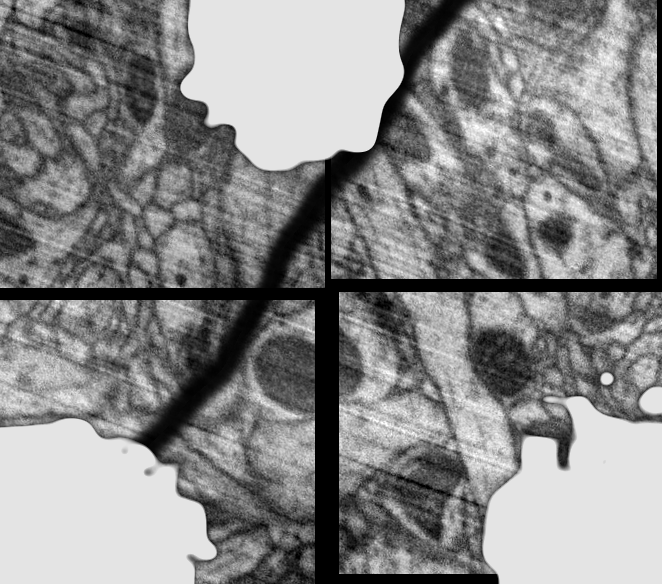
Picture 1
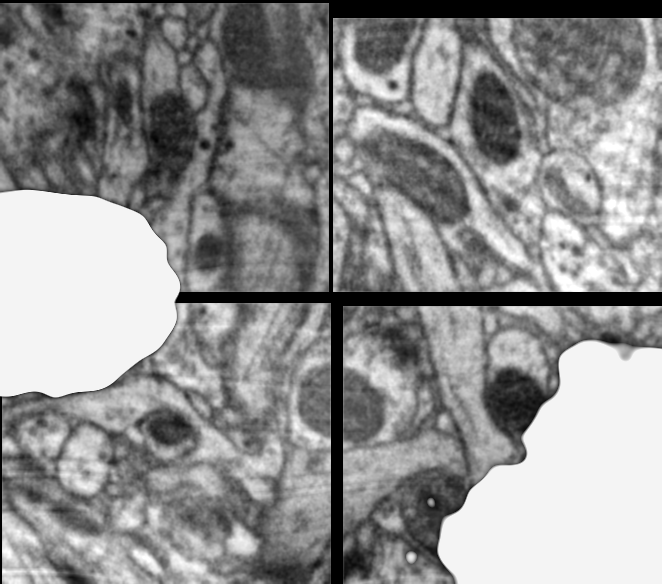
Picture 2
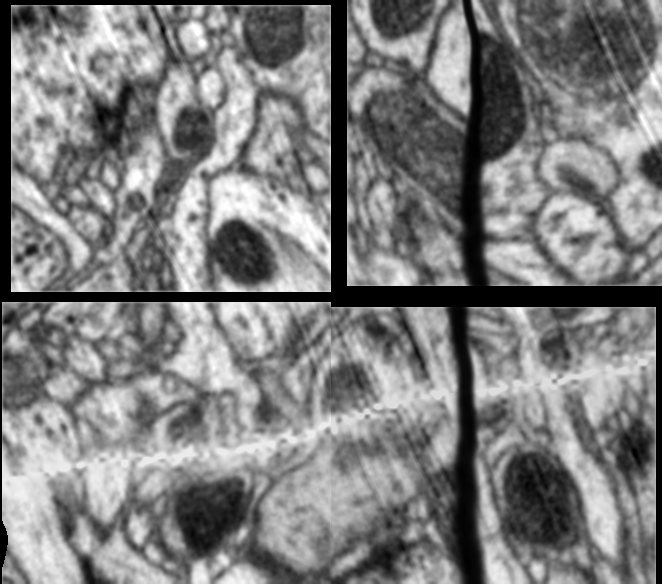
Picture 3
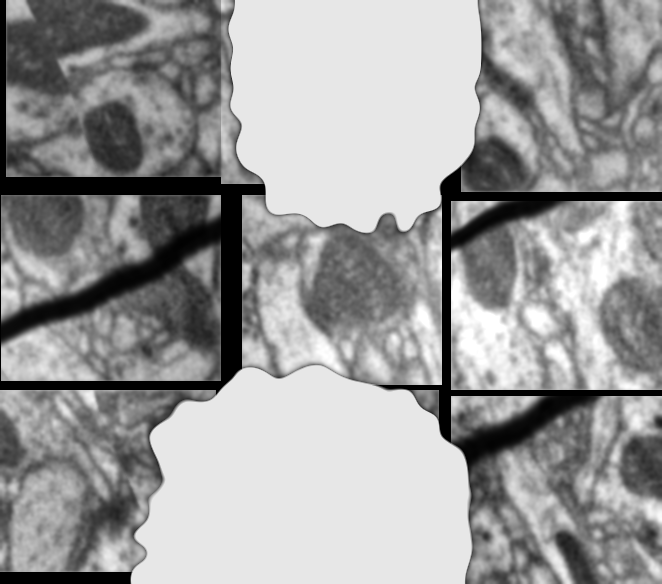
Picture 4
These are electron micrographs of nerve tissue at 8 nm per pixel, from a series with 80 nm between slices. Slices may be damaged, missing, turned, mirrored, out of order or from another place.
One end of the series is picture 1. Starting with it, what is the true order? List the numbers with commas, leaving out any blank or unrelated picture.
1, 2, 3, 4

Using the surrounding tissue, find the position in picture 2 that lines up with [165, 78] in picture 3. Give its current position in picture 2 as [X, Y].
[145, 76]

